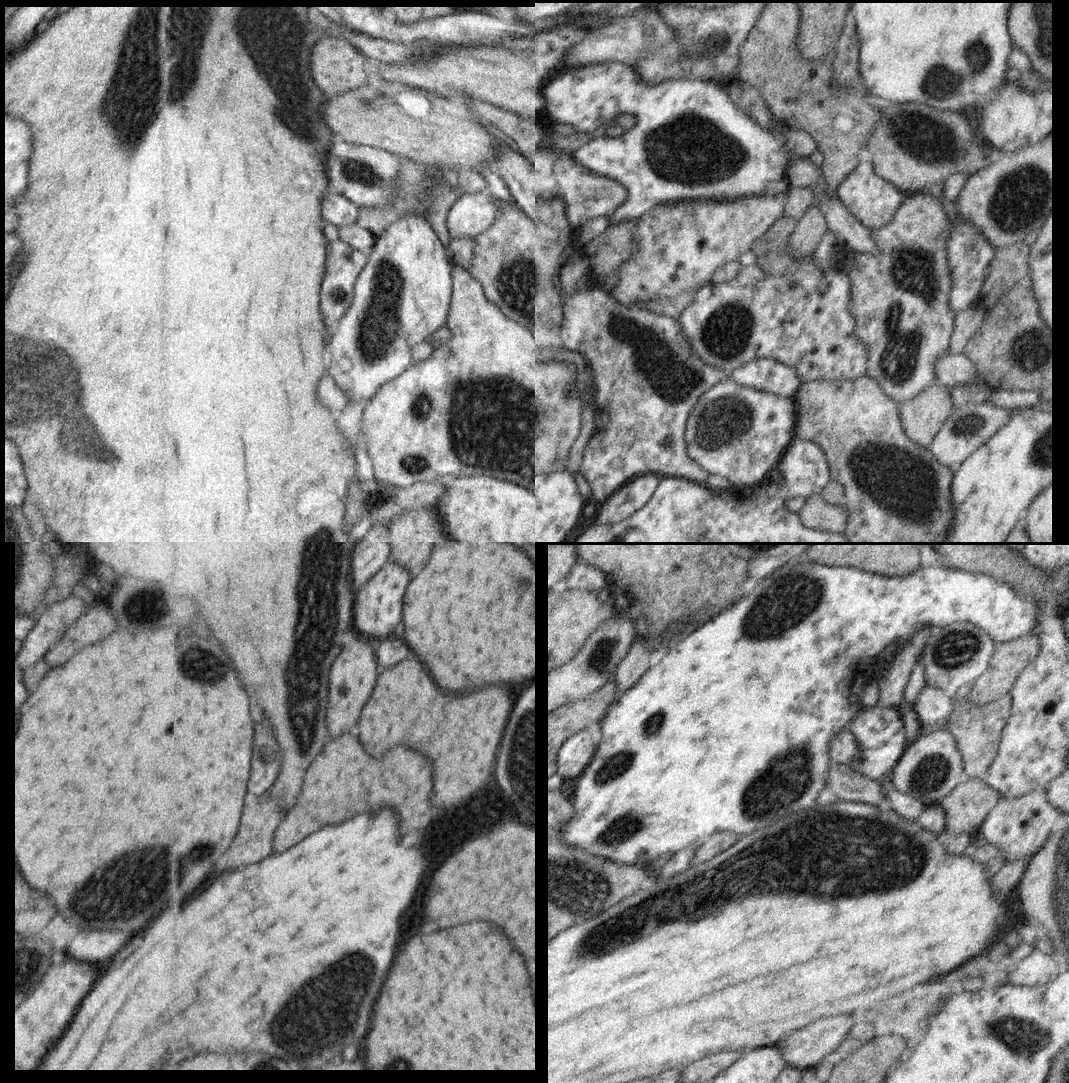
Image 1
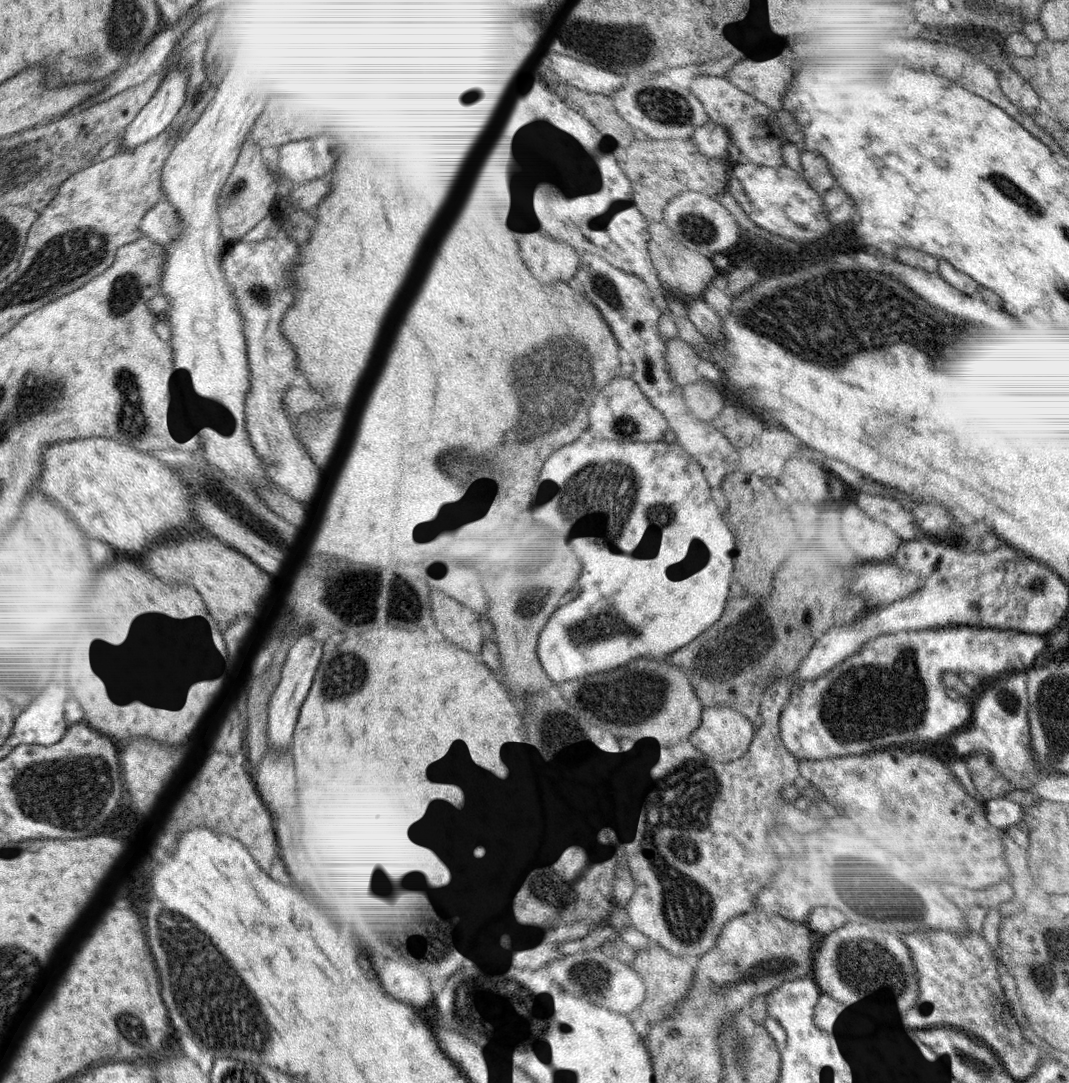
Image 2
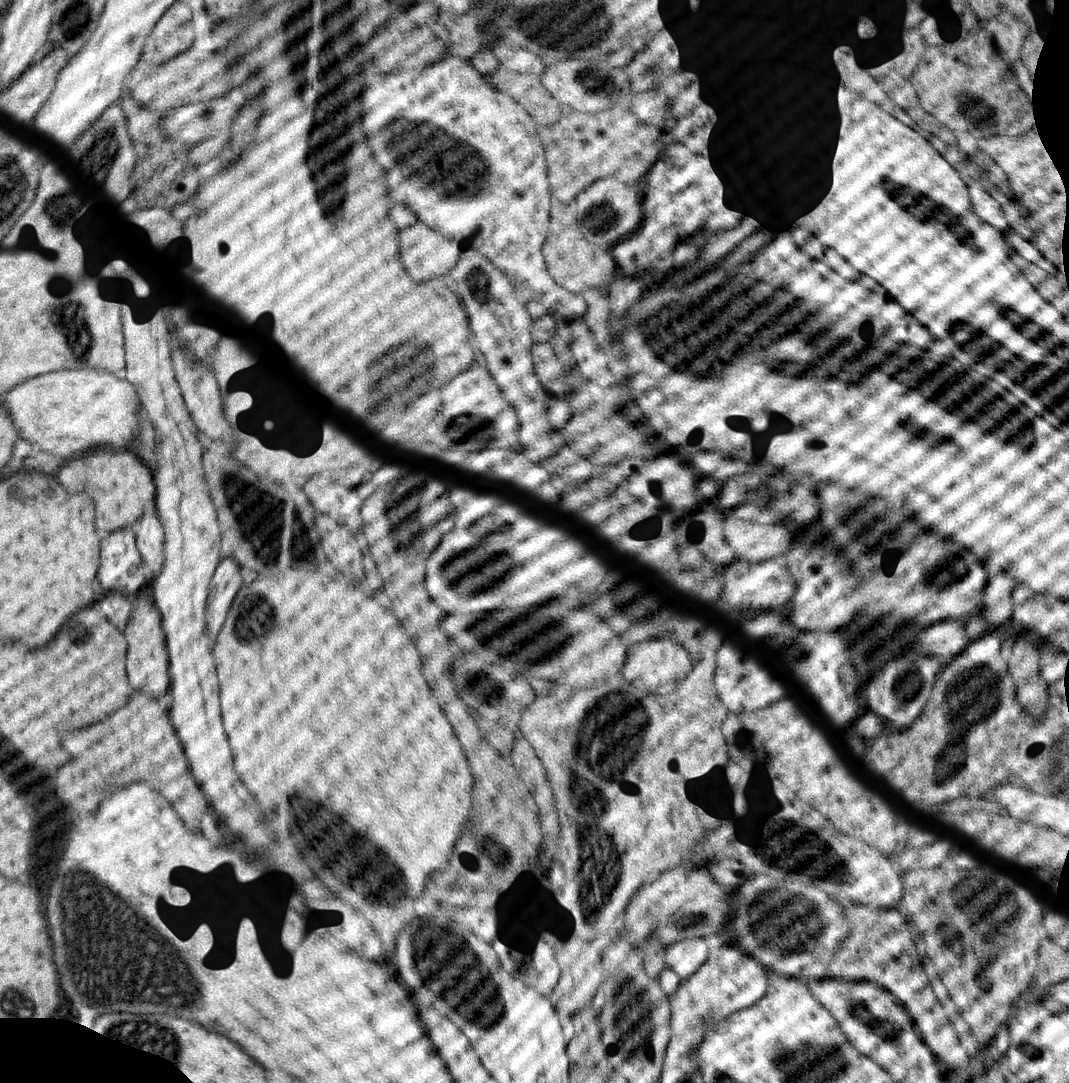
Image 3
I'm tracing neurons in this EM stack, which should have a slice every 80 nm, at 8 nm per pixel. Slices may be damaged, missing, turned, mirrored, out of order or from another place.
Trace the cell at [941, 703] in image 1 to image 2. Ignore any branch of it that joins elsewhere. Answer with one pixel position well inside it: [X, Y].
[714, 139]

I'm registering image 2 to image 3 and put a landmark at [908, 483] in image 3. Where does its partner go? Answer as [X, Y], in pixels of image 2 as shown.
[1001, 493]

